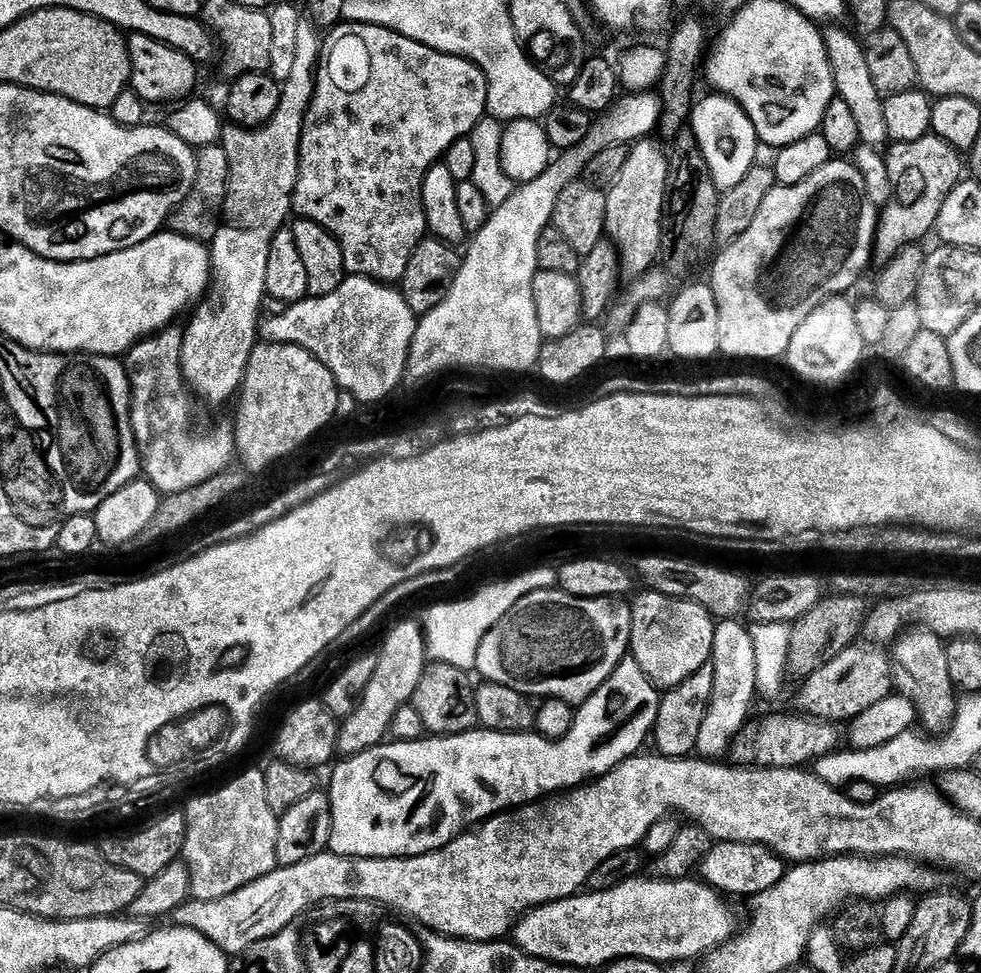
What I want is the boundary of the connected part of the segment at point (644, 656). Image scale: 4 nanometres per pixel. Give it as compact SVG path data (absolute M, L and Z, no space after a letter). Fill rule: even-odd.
M644 590L641 593L641 596L630 604L632 609L631 659L636 660L638 666L642 666L646 678L650 678L650 682L656 685L657 689L676 688L686 682L700 667L711 661L717 621L705 608L689 600L670 598L666 594L658 594L651 590Z

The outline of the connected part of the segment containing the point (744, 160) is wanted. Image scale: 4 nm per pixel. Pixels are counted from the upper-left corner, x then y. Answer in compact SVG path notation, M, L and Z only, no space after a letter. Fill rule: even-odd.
M711 94L693 107L690 119L690 131L696 135L698 146L710 166L712 181L717 188L727 190L738 186L742 178L757 163L756 131L742 106L723 94Z

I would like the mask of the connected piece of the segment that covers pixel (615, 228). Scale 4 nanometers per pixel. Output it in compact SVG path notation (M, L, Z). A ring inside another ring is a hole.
M649 138L631 145L618 182L607 189L605 195L605 233L616 247L621 273L623 270L628 280L651 271L664 248L662 214L666 190L670 188L670 160L667 151L663 151L654 141Z

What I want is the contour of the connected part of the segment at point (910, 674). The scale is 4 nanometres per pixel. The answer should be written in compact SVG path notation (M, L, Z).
M923 626L907 629L893 645L893 665L897 691L910 698L916 706L918 718L925 733L941 736L952 726L958 703L956 689L950 682L950 670L947 669L946 648L943 637Z

